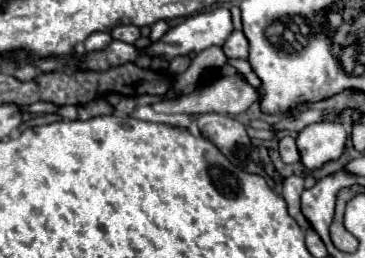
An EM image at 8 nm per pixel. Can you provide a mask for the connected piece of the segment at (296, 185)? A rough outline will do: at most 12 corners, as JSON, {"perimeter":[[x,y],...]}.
{"perimeter":[[300,176],[284,180],[282,196],[288,214],[308,230],[310,224],[300,210],[304,180]]}

